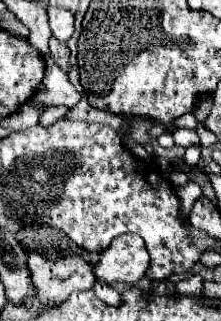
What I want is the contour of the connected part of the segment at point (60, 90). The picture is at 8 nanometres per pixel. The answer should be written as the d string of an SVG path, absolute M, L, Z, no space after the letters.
M47 55L47 71L43 77L45 91L37 93L33 103L45 103L45 105L65 105L65 107L75 107L81 101L81 95L77 89L69 83L67 73L63 73Z

